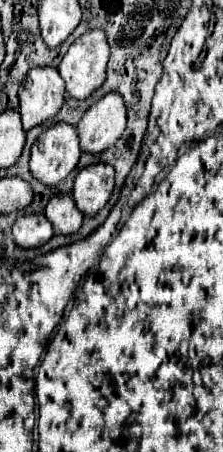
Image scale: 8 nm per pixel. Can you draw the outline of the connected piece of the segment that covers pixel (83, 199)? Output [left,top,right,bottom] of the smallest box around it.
[72,165,114,217]

